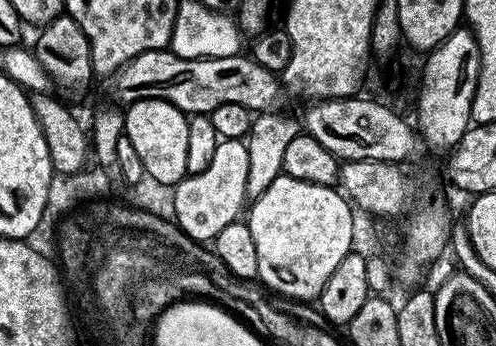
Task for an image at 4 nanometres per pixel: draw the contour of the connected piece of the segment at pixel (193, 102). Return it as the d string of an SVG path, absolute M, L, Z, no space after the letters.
M171 50L148 51L139 53L131 61L127 61L116 73L108 80L109 87L113 90L113 95L118 104L128 105L140 99L162 99L171 105L175 105L180 111L185 112L186 116L209 115L219 105L243 105L248 111L254 113L265 113L277 103L277 94L282 94L283 87L279 82L278 76L274 72L263 69L248 54L232 55L231 57L179 57Z

